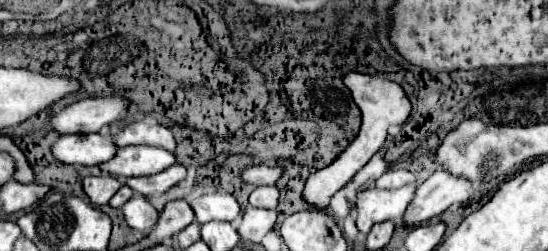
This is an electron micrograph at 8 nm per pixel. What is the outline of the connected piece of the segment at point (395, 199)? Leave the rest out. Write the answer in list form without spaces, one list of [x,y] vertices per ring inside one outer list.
[[[416,185],[402,189],[366,189],[356,195],[356,227],[360,233],[368,233],[374,223],[388,219],[402,219],[406,205],[410,203]]]

